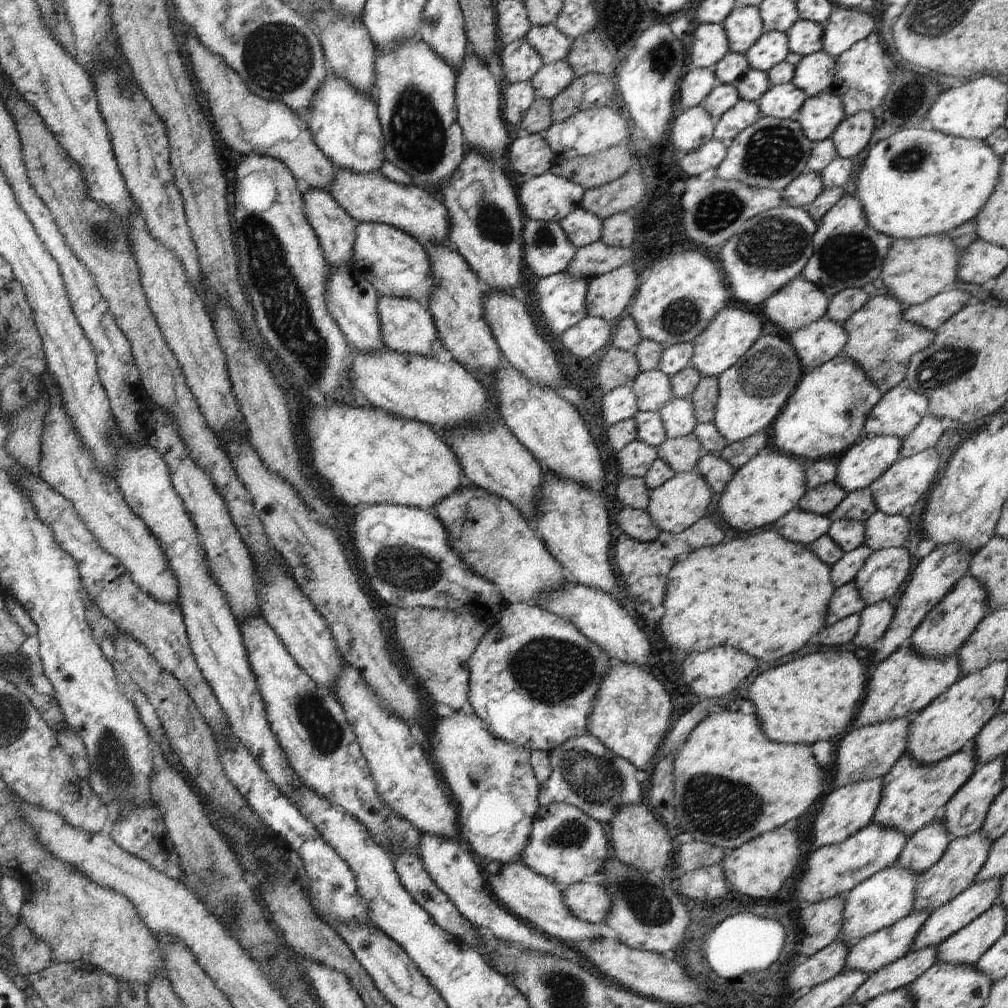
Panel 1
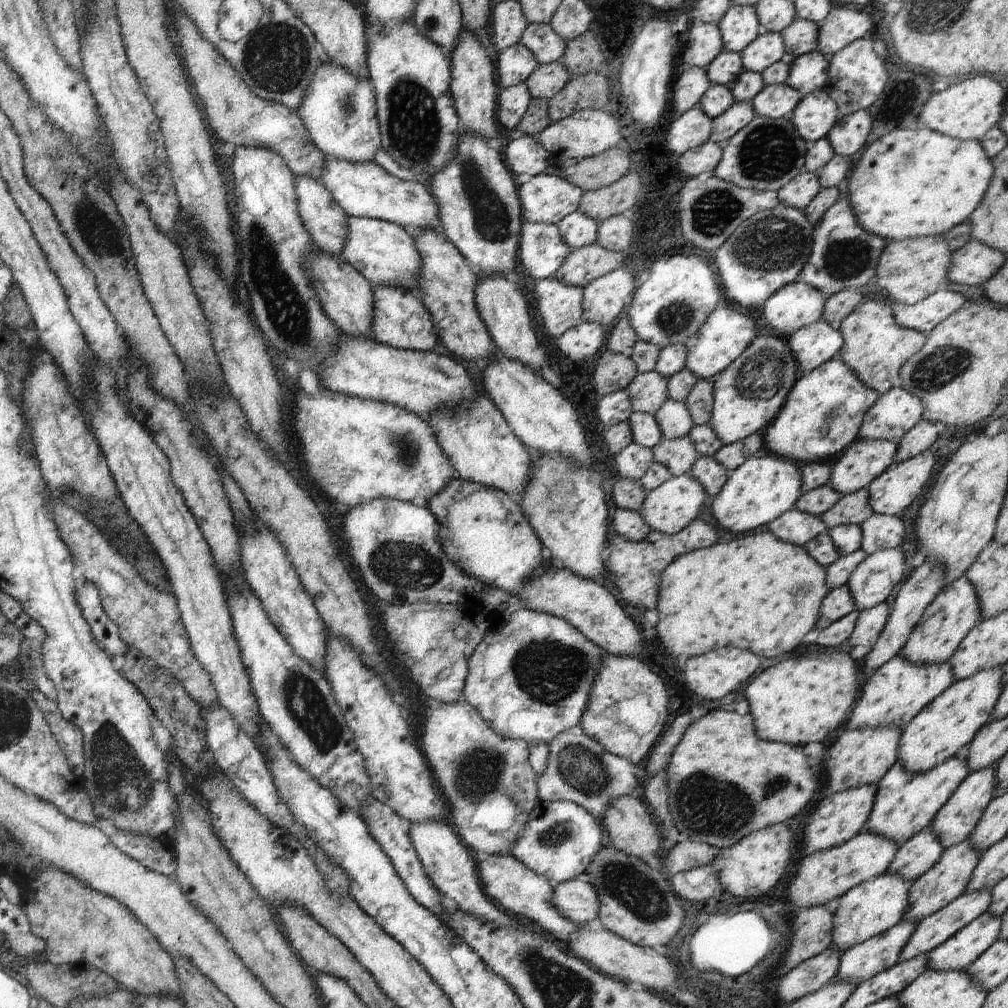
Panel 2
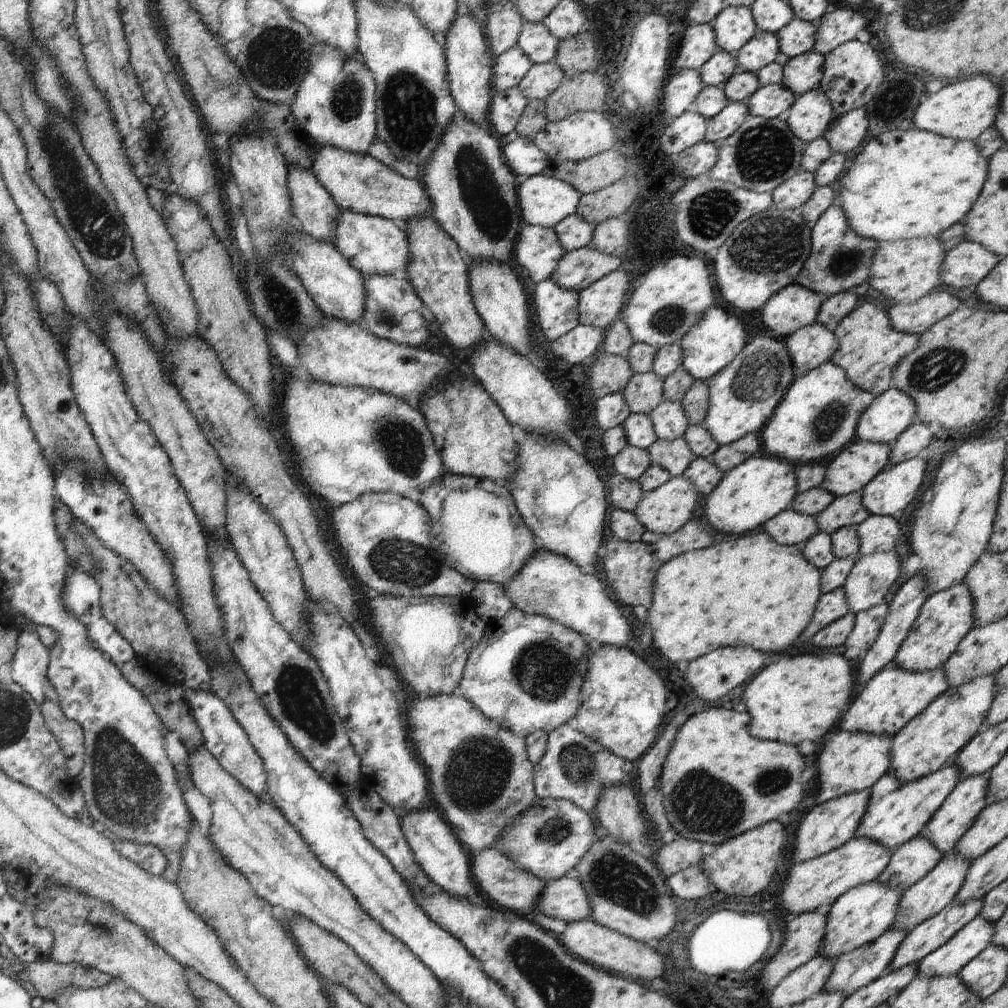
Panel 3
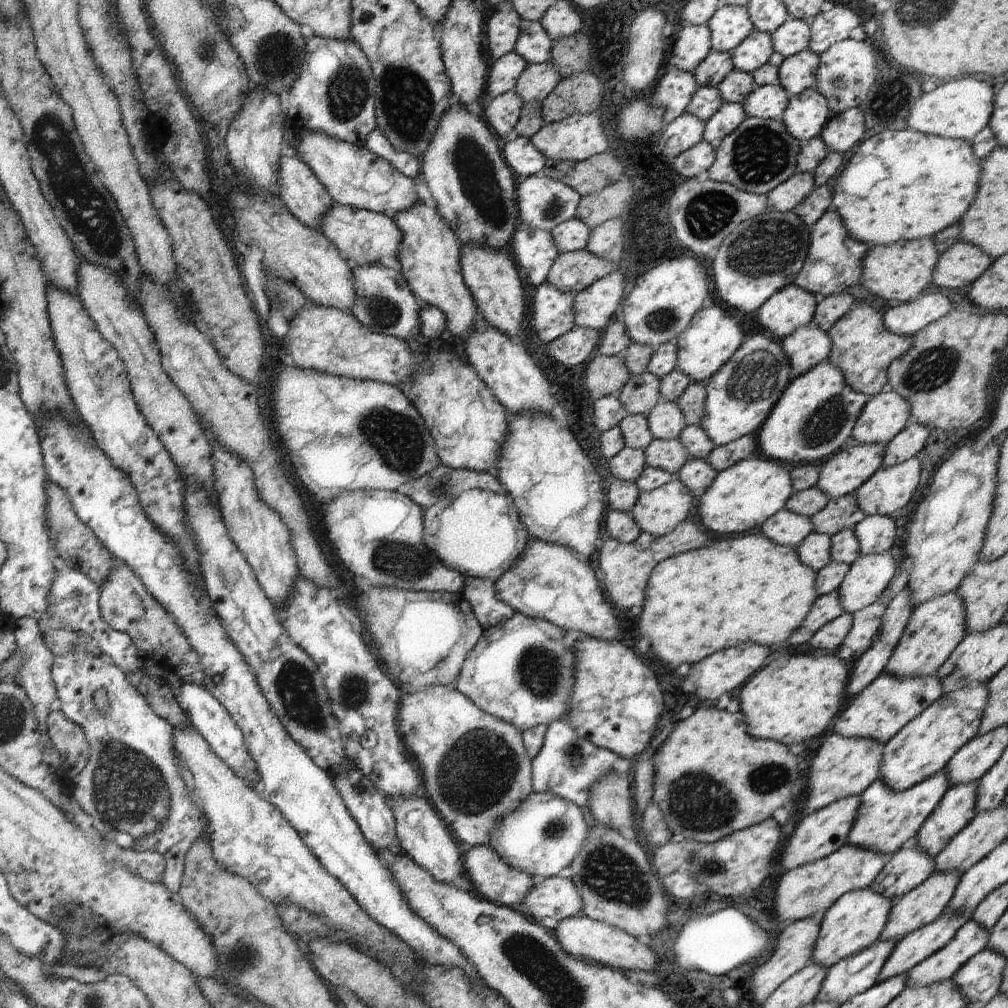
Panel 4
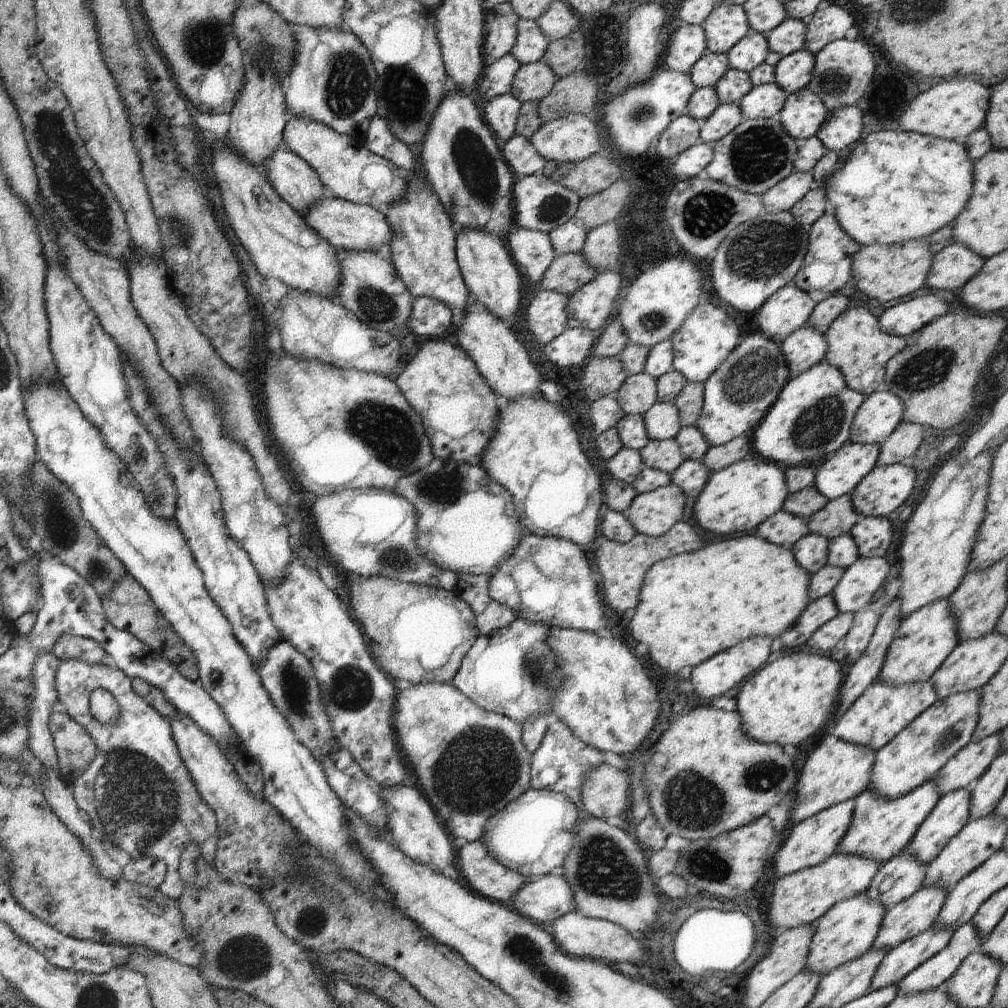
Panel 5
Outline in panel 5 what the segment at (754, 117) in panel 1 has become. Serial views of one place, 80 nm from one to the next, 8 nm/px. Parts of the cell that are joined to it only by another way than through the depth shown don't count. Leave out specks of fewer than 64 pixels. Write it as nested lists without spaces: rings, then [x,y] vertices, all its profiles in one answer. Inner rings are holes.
[[[720,103],[716,110],[700,123],[700,142],[713,145],[746,119],[737,103]]]

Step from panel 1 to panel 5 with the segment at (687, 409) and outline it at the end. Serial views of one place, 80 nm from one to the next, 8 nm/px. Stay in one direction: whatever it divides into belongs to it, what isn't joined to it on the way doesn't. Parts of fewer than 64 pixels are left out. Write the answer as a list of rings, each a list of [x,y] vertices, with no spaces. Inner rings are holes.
[[[668,401],[654,403],[643,414],[643,419],[650,440],[674,439],[682,428],[678,409]]]

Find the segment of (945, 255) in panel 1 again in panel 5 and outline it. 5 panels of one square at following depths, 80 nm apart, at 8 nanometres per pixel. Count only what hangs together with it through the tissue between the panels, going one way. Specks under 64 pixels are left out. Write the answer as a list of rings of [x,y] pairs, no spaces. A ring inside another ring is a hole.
[[[924,239],[906,241],[900,244],[864,245],[854,253],[852,259],[852,276],[856,280],[856,288],[866,296],[881,303],[893,298],[908,296],[918,288],[926,286],[926,277],[932,266],[933,254]]]

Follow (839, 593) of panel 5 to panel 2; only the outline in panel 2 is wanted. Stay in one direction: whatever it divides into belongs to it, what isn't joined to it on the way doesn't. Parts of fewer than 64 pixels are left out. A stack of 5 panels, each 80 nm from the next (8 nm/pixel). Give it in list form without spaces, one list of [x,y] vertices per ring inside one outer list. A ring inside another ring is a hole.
[[[900,547],[867,555],[853,570],[846,584],[856,610],[860,612],[884,603],[908,572],[908,561]]]

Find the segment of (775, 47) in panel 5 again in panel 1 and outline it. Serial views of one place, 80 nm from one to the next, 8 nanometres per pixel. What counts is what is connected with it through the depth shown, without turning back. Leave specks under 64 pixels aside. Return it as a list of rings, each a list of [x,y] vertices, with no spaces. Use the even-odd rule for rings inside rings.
[[[800,18],[785,32],[788,37],[789,52],[797,52],[805,57],[822,51],[822,29],[821,24]]]

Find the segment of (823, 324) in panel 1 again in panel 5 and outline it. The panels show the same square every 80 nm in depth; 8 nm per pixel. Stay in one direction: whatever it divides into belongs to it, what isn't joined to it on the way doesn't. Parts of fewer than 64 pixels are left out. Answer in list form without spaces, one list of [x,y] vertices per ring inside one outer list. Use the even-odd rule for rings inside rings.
[[[800,327],[779,342],[790,369],[790,378],[818,364],[826,356],[828,345],[823,334],[812,327]]]

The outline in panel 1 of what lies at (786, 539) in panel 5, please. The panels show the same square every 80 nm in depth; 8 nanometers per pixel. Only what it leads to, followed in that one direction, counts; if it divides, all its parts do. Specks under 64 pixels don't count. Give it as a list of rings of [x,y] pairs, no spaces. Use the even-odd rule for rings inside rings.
[[[797,506],[773,522],[772,529],[793,543],[808,546],[818,537],[828,534],[830,525],[831,520],[827,516],[809,513]]]

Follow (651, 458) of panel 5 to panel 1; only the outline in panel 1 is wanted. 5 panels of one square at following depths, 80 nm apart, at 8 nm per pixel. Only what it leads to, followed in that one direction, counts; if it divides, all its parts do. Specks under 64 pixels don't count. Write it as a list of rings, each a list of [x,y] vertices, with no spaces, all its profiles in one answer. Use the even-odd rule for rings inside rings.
[[[694,433],[675,439],[667,438],[657,446],[657,453],[675,473],[696,469],[700,457],[705,454]]]

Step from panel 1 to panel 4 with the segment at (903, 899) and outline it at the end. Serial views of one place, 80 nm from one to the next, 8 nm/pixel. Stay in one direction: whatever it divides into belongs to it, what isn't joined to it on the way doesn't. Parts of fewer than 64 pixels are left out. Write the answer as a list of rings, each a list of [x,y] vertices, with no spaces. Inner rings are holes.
[[[870,888],[843,894],[826,912],[819,916],[820,930],[814,943],[811,962],[826,969],[850,955],[858,954],[879,940],[884,925],[888,922],[892,899]]]

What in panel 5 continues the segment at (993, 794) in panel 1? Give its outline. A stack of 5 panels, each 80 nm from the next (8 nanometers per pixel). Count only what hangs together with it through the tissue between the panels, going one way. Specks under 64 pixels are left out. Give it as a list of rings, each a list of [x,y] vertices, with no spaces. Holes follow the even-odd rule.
[[[969,788],[960,789],[940,797],[937,805],[930,811],[928,818],[918,827],[916,834],[905,847],[905,852],[914,857],[919,863],[929,865],[942,852],[948,841],[958,834],[970,818]]]

